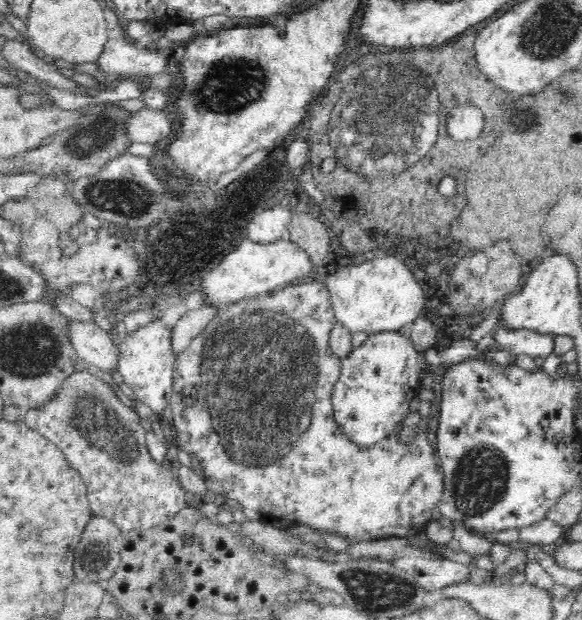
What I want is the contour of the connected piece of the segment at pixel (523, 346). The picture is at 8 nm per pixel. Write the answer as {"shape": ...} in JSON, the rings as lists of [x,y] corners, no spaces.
{"shape":[[[503,323],[494,331],[494,340],[498,342],[500,350],[507,350],[512,354],[528,354],[530,357],[546,357],[552,353],[553,335],[540,334],[527,328],[512,330]]]}

